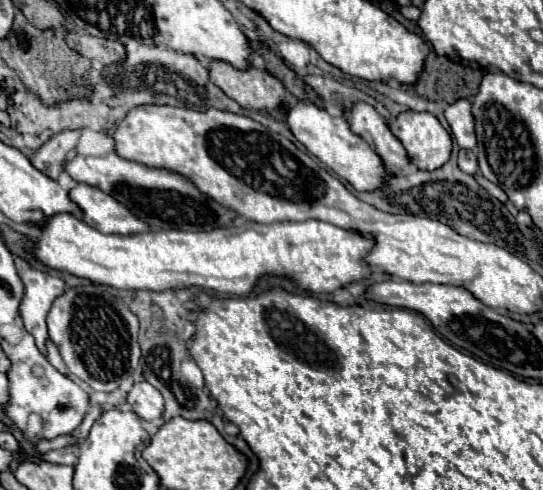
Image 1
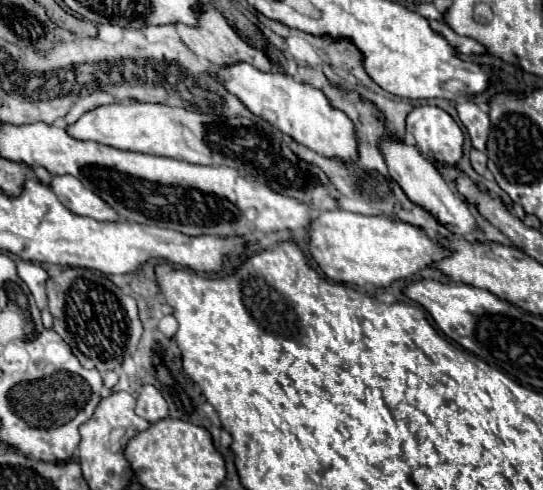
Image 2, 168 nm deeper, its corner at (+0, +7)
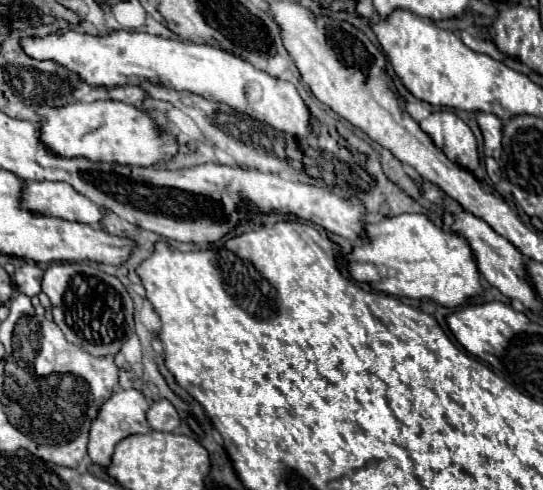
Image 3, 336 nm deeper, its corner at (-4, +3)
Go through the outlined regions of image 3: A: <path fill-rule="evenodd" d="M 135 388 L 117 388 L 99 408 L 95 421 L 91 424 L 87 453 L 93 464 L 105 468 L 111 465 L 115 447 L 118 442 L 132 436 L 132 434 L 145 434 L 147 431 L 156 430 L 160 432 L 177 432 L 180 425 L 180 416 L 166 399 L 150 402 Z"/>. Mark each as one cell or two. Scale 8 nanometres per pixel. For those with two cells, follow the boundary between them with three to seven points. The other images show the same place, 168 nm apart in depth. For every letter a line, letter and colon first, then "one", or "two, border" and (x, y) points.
A: two, border (150, 402), (145, 413), (146, 424), (150, 428)

